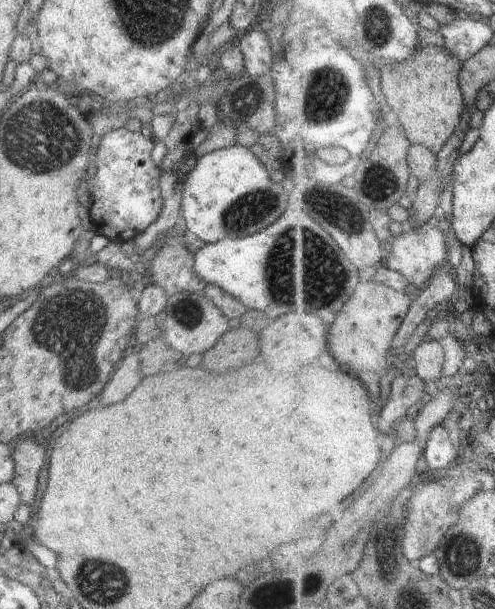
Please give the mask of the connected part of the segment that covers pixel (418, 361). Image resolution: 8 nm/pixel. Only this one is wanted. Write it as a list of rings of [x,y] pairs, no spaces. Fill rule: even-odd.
[[[433,335],[432,339],[416,351],[414,357],[414,367],[422,380],[436,381],[444,377],[439,371],[444,371],[447,355],[440,336]]]

